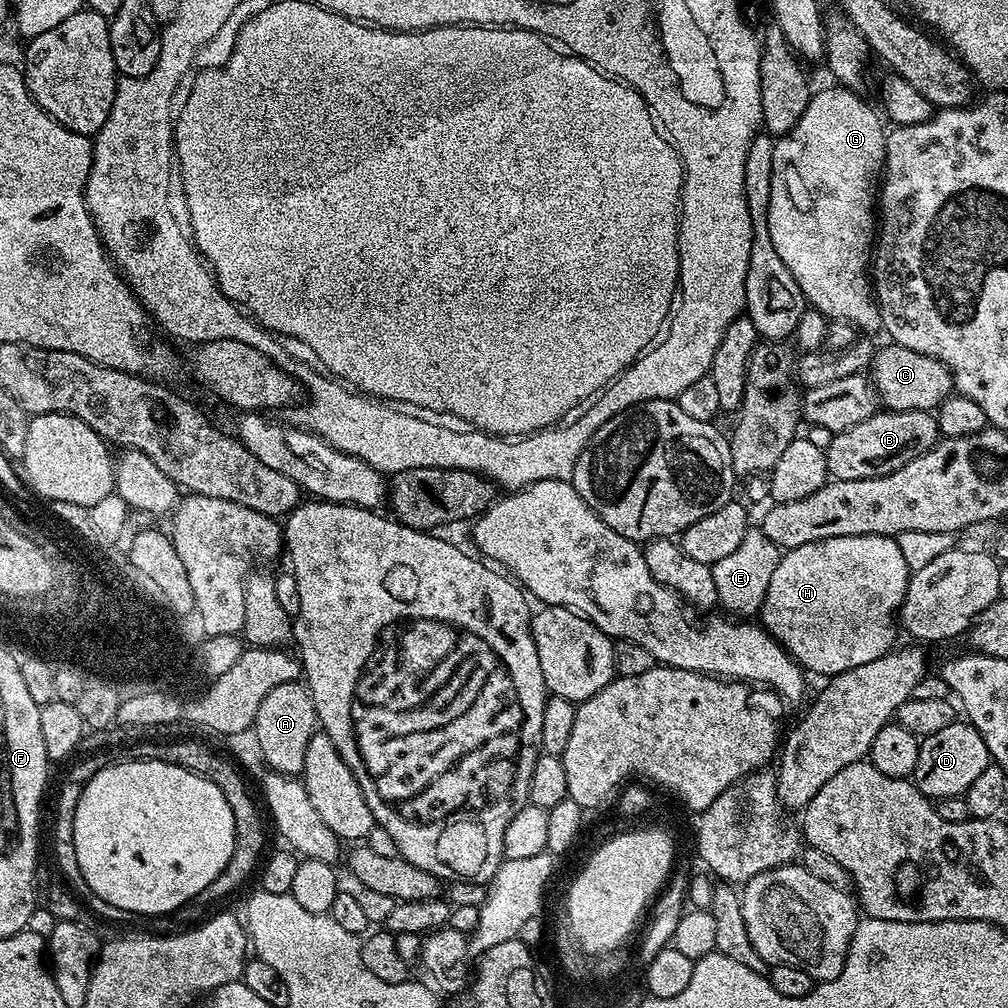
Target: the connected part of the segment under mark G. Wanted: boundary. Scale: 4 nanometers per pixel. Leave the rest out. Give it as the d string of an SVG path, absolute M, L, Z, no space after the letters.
M832 86L836 88L824 88L811 97L805 113L798 120L797 125L789 130L784 136L776 140L774 154L774 178L770 186L769 206L769 230L770 238L773 239L774 247L778 255L786 264L794 281L798 282L805 300L813 309L821 312L829 321L845 320L852 323L861 333L880 332L880 307L876 305L874 285L870 279L870 261L874 255L874 237L878 232L878 216L874 209L878 204L878 181L881 179L884 170L884 150L886 147L886 128L880 125L882 116L875 107L871 108L862 97L853 89L843 86Z

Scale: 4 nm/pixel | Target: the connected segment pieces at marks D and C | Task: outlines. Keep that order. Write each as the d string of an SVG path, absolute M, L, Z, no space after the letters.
M957 722L938 730L938 734L930 734L921 739L918 766L914 766L911 779L923 796L933 802L939 802L951 796L963 797L970 782L974 782L974 778L978 778L978 774L986 770L988 763L988 747L982 734L978 734L973 724Z
M891 342L885 343L885 348L882 346L875 349L875 355L871 360L870 365L870 379L871 384L876 389L876 395L878 397L879 403L883 405L885 409L889 412L932 412L933 410L939 408L943 400L947 400L949 396L953 395L954 385L952 382L952 372L942 363L938 362L938 358L930 358L926 354L918 354L918 350L910 350L906 346L901 344L893 344Z

